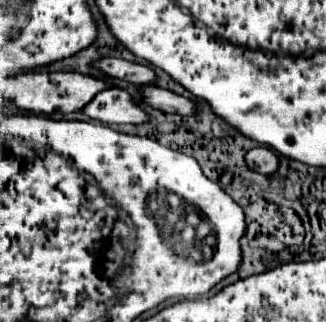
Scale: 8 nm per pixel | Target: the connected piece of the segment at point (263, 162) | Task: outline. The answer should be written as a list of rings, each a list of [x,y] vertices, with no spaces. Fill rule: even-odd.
[[[259,146],[259,148],[253,148],[245,154],[245,162],[251,170],[255,172],[261,172],[261,174],[273,174],[273,170],[277,170],[279,166],[279,160],[277,160],[277,154],[265,146]]]

